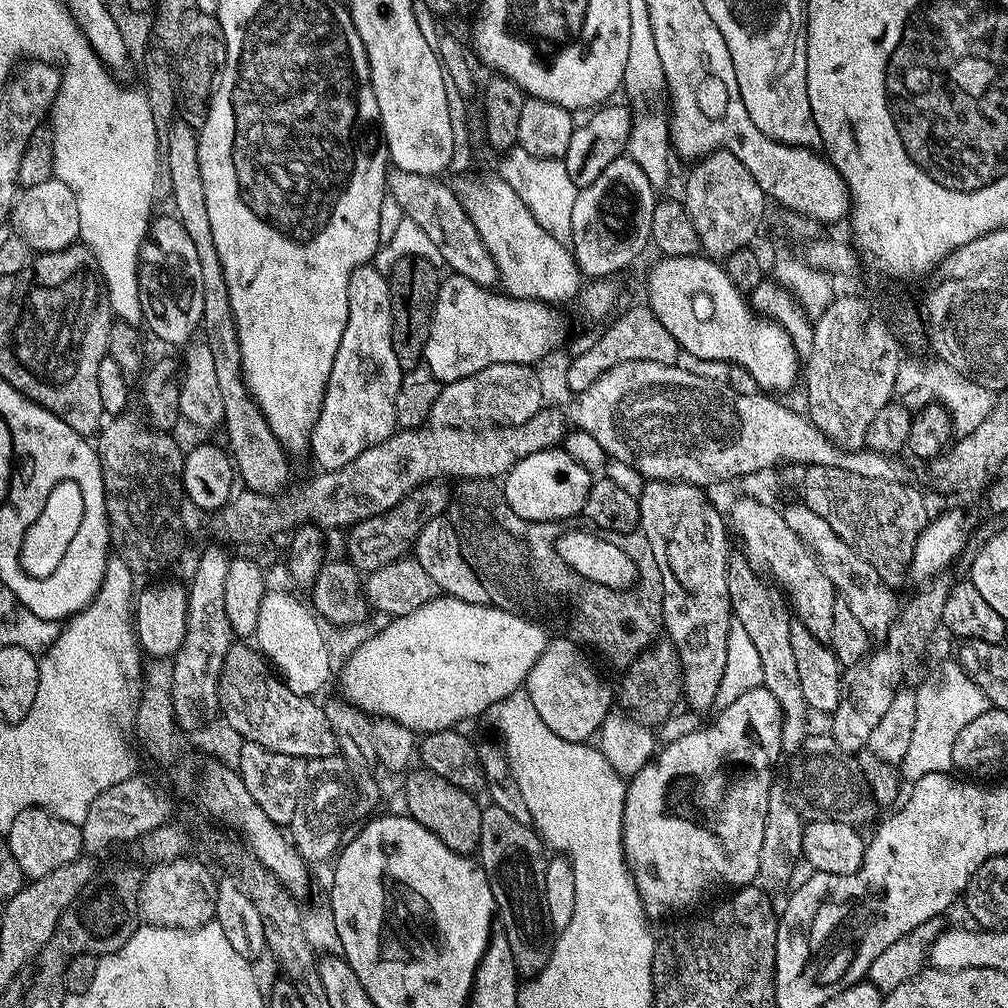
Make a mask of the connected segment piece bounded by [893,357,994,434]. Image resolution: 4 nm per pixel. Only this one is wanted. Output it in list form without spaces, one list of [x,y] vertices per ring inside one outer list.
[[[902,358],[898,364],[897,377],[894,378],[893,397],[895,401],[909,412],[918,414],[932,402],[941,404],[946,413],[951,427],[957,428],[957,433],[967,434],[978,430],[982,422],[990,414],[994,403],[994,392],[991,388],[984,388],[981,384],[976,384],[968,377],[960,375],[947,364],[937,360],[930,360],[924,364],[916,358]]]

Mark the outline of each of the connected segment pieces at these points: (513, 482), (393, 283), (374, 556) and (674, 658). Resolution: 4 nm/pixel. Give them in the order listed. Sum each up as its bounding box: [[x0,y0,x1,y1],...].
[[503,447,594,524],[387,258,442,370],[346,482,450,572],[618,638,685,729]]

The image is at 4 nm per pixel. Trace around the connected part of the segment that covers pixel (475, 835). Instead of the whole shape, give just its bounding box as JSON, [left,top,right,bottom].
[404,770,482,854]

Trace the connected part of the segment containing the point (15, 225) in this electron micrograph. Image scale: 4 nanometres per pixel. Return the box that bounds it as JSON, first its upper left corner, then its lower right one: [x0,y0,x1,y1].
[10,178,80,254]

